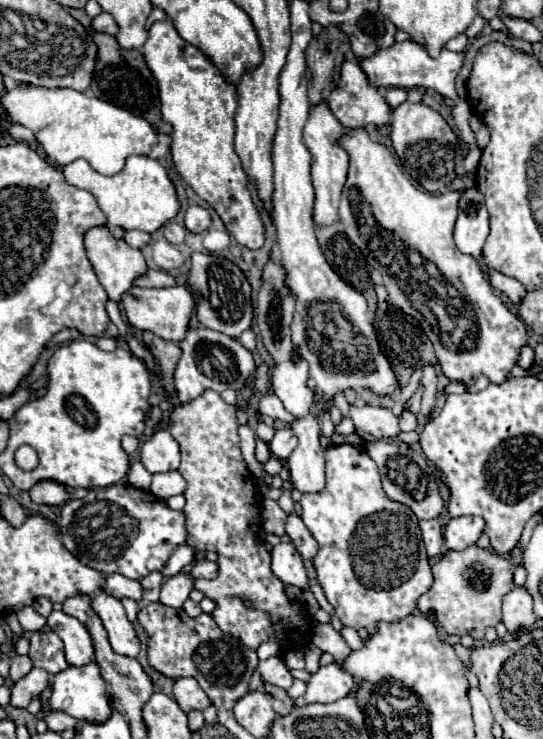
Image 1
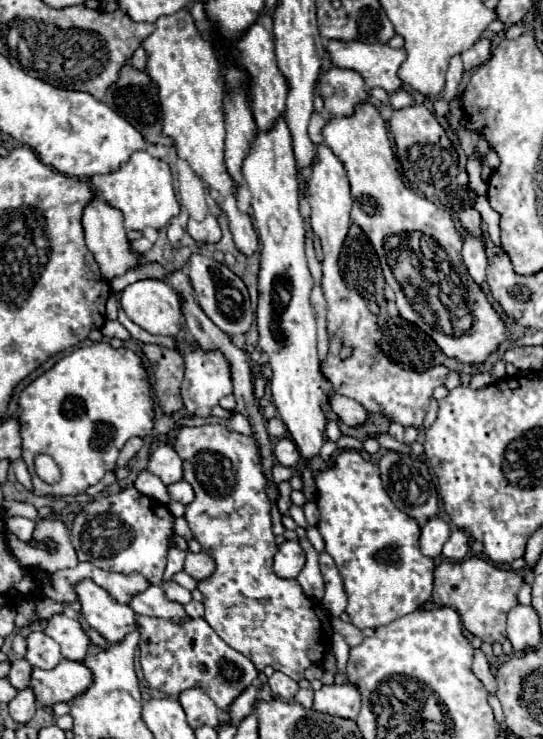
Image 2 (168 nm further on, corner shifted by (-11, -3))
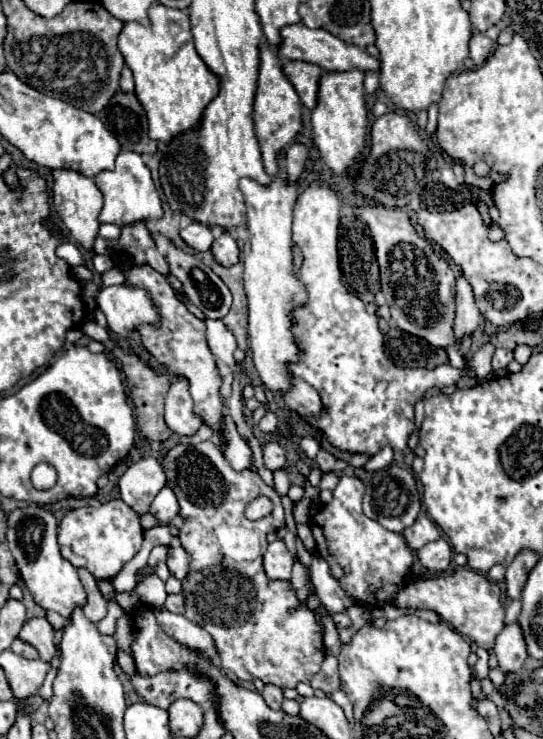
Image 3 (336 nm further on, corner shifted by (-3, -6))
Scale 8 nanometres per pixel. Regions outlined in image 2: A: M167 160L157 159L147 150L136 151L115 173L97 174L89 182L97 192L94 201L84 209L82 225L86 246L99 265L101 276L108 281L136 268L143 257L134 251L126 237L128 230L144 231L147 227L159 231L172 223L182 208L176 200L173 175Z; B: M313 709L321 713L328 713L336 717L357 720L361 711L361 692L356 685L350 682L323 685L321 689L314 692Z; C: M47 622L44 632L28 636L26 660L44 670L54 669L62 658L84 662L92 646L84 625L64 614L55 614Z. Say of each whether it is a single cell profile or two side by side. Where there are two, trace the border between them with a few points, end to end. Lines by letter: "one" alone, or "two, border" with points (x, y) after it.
A: two, border (97, 196), (120, 212), (123, 216), (123, 224), (126, 230)
B: one
C: two, border (42, 632), (45, 632), (60, 647), (63, 657)

